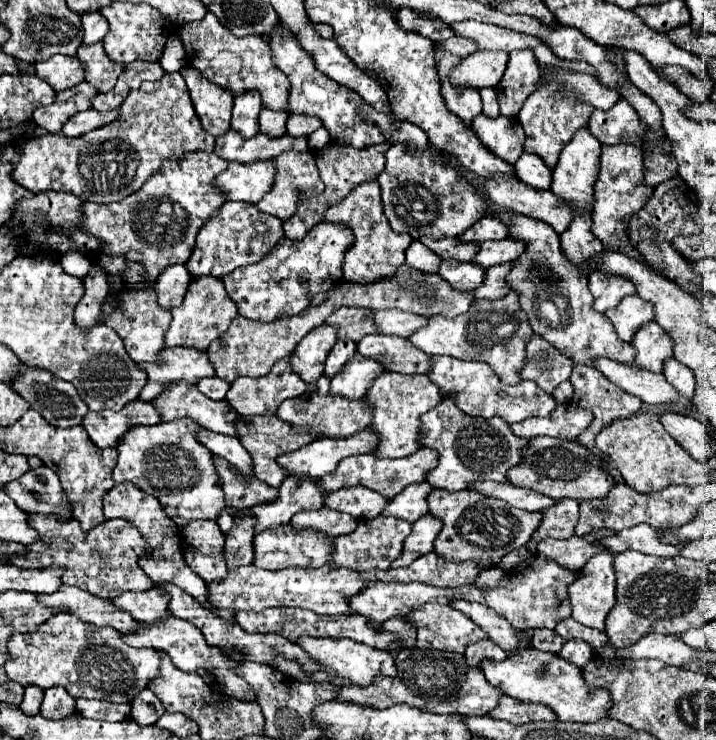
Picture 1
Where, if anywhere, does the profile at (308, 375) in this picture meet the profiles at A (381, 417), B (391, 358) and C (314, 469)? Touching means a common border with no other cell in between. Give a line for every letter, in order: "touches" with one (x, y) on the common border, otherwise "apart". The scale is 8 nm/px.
A: apart
B: apart
C: apart

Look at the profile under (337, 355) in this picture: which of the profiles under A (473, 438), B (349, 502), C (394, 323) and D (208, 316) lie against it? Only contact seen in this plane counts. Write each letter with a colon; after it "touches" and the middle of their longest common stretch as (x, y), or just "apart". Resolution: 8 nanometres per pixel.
A: apart
B: apart
C: apart
D: apart

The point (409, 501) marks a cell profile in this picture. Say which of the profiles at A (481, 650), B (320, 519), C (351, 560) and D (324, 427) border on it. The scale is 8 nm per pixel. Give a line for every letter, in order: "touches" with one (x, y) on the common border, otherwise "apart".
A: apart
B: apart
C: touches (396, 519)
D: apart

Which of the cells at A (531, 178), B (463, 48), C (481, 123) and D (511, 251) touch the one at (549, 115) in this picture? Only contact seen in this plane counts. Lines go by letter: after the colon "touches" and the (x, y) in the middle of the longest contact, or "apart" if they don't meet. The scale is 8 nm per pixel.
A: touches (540, 158)
B: apart
C: touches (523, 131)
D: apart

